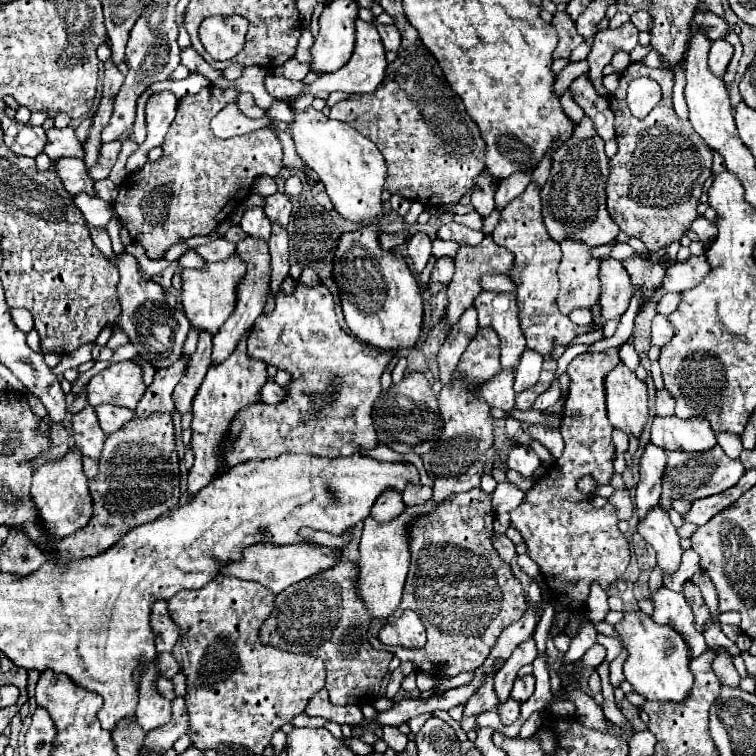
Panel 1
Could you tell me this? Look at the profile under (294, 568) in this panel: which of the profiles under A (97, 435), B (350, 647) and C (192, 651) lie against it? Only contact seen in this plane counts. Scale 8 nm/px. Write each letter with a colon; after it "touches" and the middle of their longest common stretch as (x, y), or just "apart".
A: apart
B: touches (309, 576)
C: touches (249, 580)

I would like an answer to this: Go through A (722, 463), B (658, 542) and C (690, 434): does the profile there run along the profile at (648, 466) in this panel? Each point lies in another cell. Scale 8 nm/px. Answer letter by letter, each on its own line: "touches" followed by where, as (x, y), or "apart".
A: touches (663, 477)
B: touches (648, 510)
C: touches (659, 446)

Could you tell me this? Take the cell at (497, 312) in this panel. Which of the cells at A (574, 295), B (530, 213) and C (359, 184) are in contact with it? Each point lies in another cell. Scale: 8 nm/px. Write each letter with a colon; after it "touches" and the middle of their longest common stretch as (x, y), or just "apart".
A: apart
B: touches (519, 320)
C: apart

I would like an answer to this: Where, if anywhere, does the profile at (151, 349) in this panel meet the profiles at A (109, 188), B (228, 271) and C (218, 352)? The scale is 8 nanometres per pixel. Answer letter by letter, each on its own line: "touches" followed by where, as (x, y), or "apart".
A: apart
B: touches (186, 316)
C: apart

